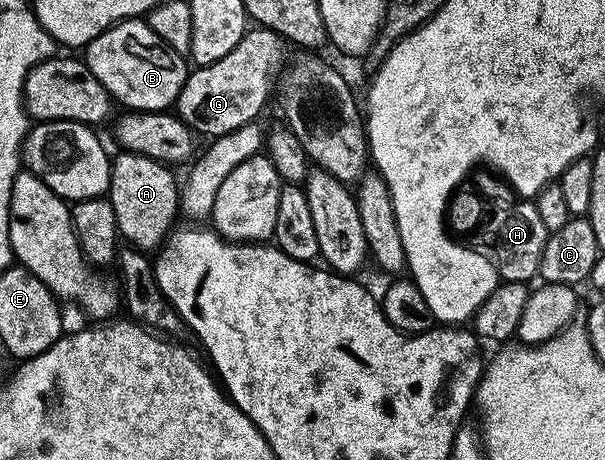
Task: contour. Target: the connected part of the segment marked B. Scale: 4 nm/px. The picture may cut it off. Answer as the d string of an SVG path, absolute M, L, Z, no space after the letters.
M128 18L119 21L112 28L107 28L97 38L90 40L85 46L86 52L85 61L89 70L101 82L112 101L119 103L120 100L124 104L122 107L127 110L161 112L170 109L187 81L188 61L181 54L177 54L177 50L165 46L165 42L161 42L161 38L153 34L153 30L143 18Z

